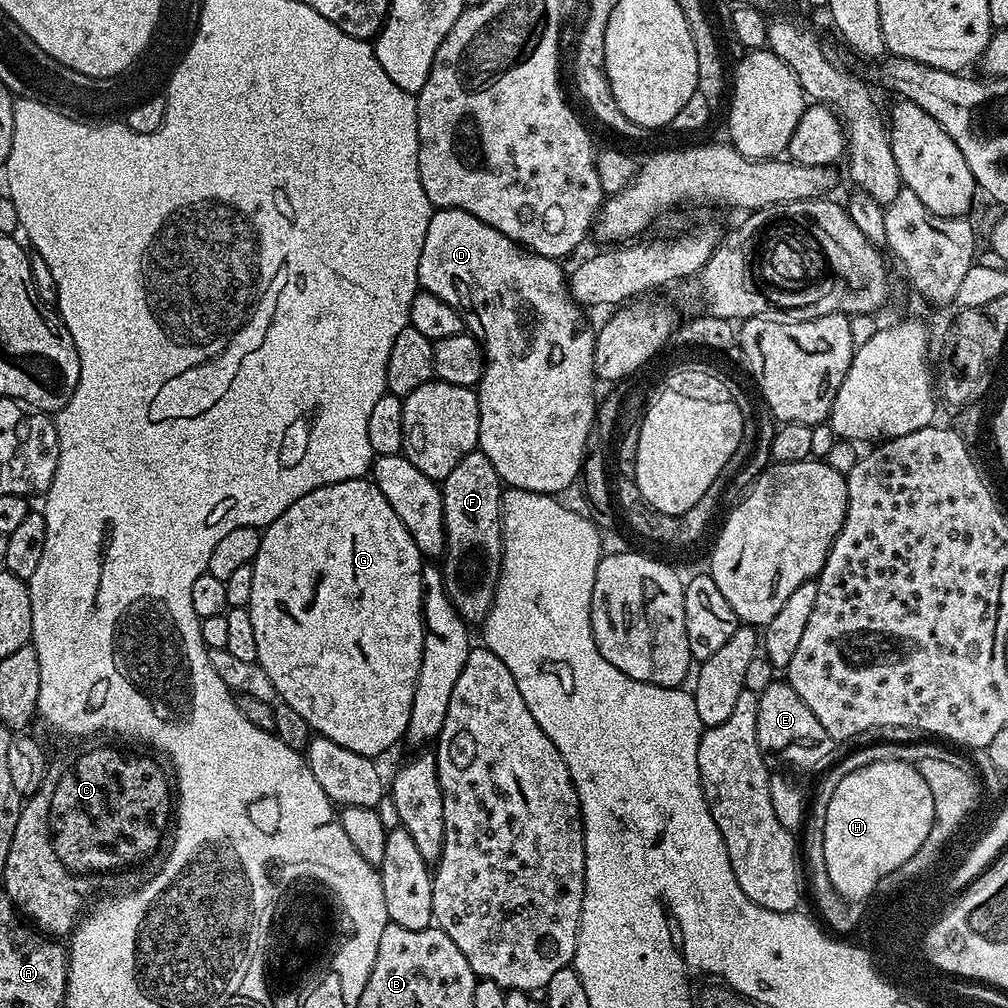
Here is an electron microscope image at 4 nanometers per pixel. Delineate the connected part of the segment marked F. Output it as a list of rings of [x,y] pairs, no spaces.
[[[482,451],[466,454],[442,481],[444,507],[444,550],[442,571],[446,594],[469,625],[479,625],[488,617],[500,581],[500,563],[504,557],[502,527],[502,481],[490,458]]]

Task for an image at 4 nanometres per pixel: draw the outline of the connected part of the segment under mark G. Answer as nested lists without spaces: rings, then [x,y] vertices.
[[[371,479],[347,480],[318,490],[310,490],[290,510],[278,514],[274,522],[260,533],[258,554],[252,560],[254,587],[250,590],[250,602],[247,609],[250,622],[254,626],[254,642],[258,645],[256,663],[270,676],[277,697],[283,703],[294,706],[302,718],[306,718],[309,729],[317,736],[330,738],[354,754],[380,758],[399,740],[405,739],[410,722],[410,706],[414,706],[414,690],[422,666],[422,646],[424,645],[424,565],[425,557],[418,550],[410,530],[402,526],[402,518],[394,514],[394,506],[386,502],[382,490],[378,490]]]

